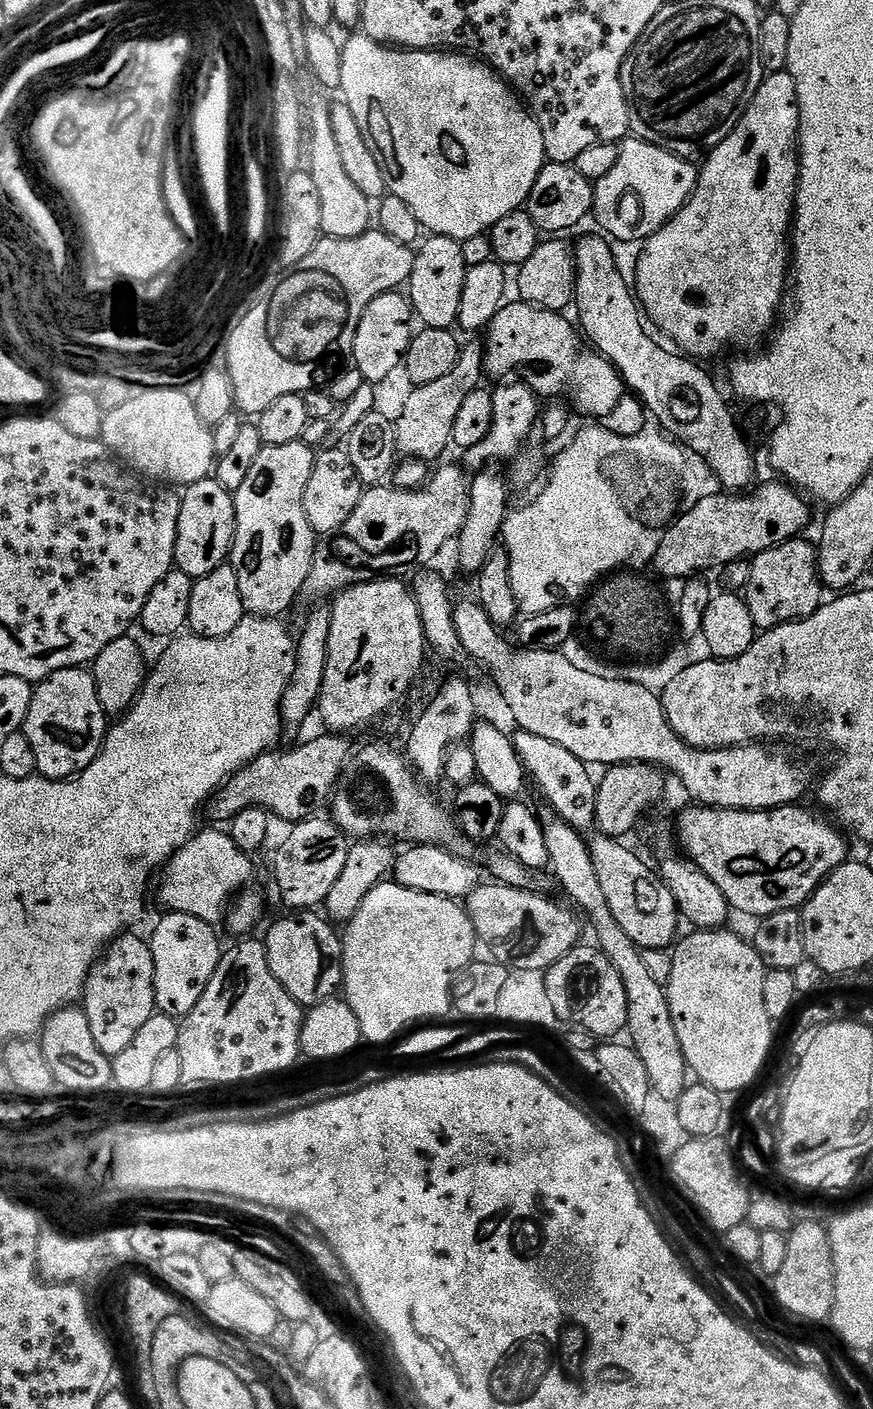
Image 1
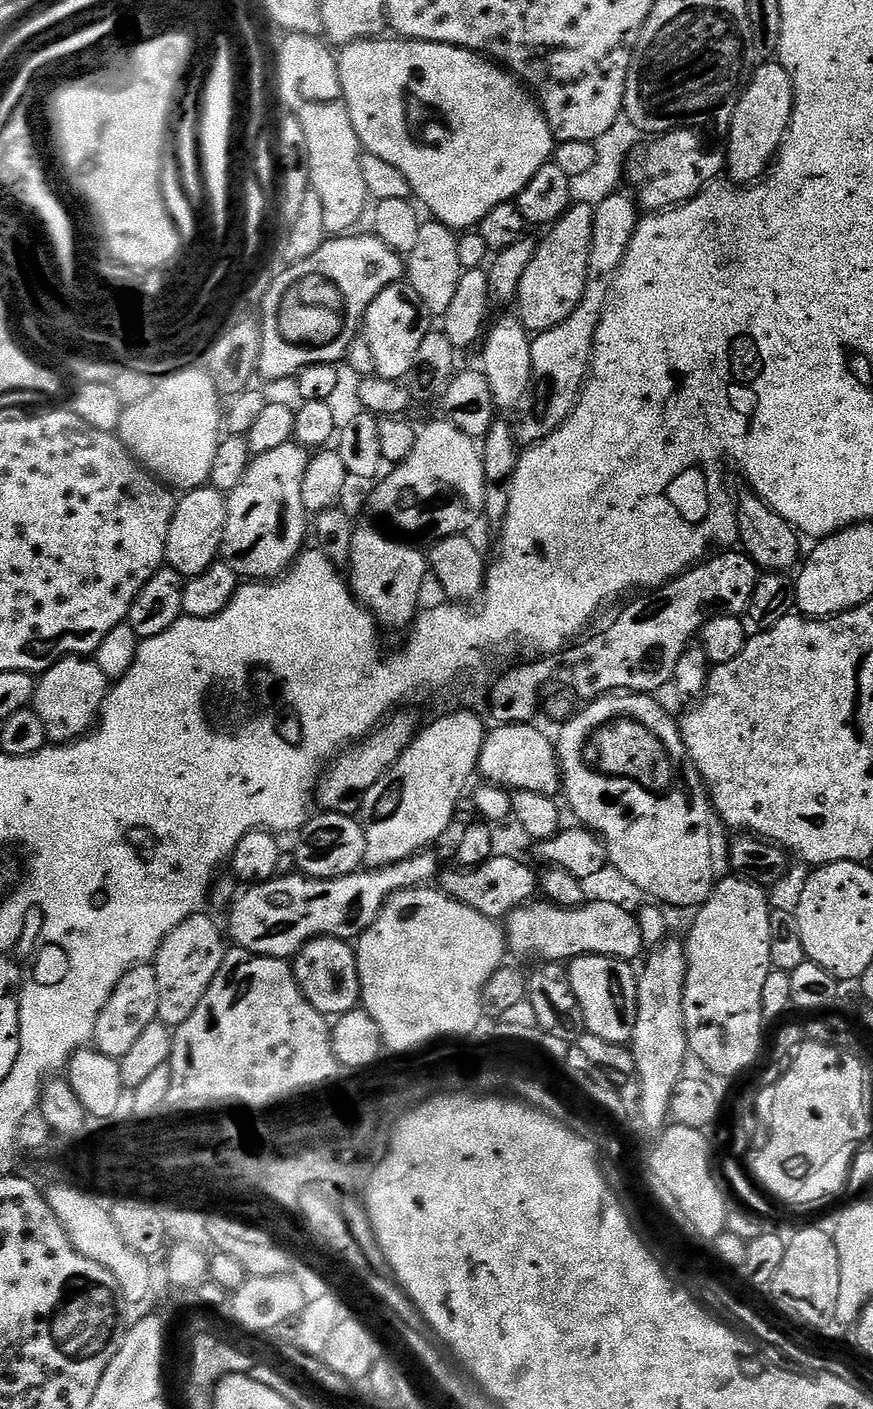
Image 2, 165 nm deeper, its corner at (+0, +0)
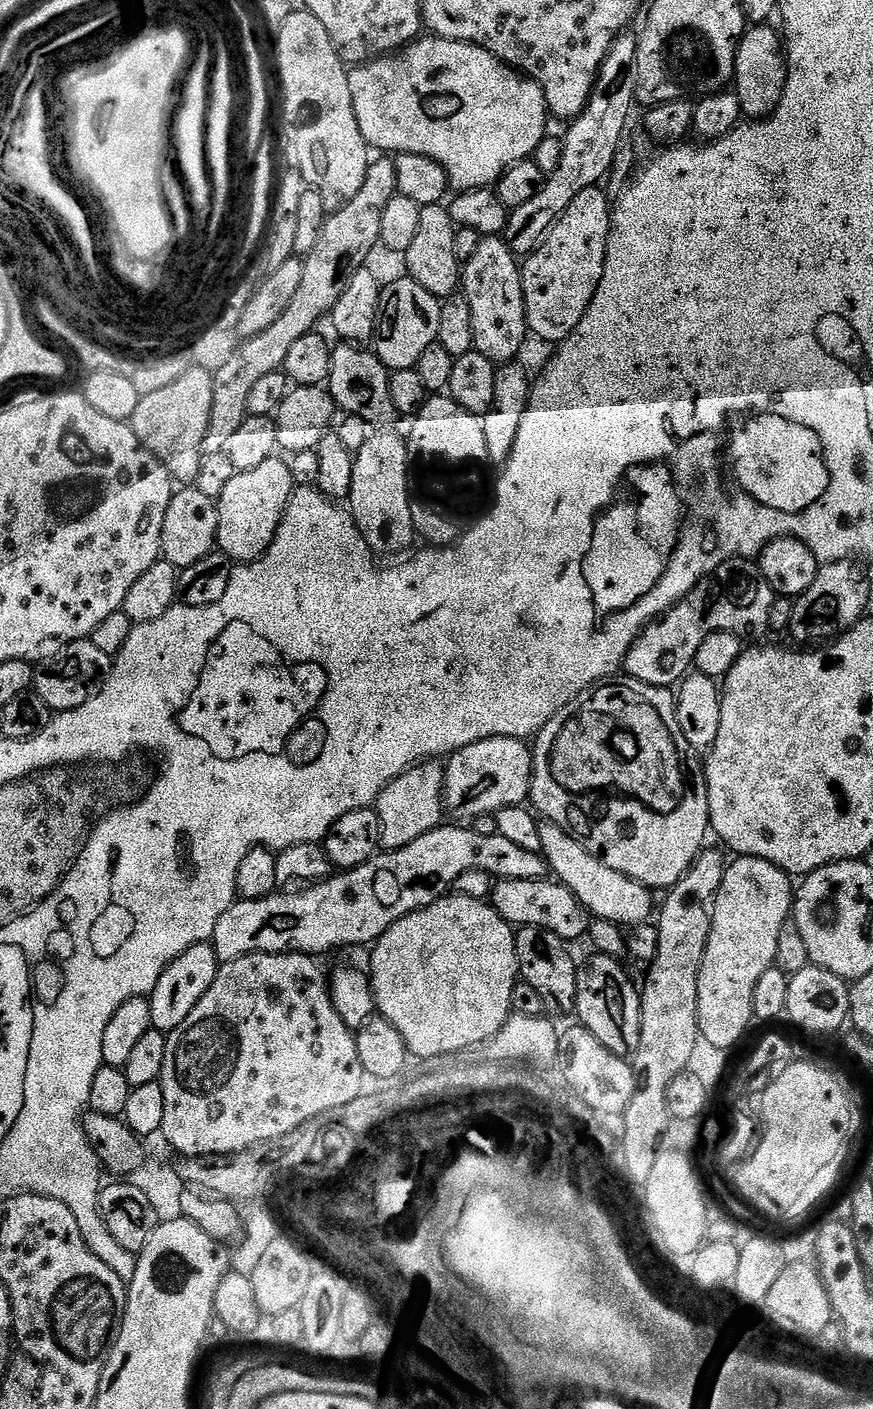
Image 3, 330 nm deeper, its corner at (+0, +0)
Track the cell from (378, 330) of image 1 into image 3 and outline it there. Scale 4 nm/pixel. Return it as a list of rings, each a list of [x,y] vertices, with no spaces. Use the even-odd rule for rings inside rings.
[[[405,278],[386,286],[380,293],[374,353],[392,372],[415,368],[418,358],[438,338],[441,301],[430,290],[422,290],[418,282]]]

